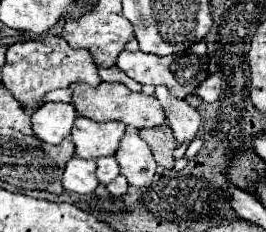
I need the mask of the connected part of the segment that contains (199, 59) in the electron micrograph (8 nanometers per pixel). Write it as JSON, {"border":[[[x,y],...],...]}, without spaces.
{"border":[[[196,43],[192,45],[186,53],[182,55],[166,55],[166,57],[158,57],[158,55],[150,55],[144,51],[122,51],[118,55],[116,65],[134,81],[142,83],[142,85],[168,85],[176,97],[184,99],[186,95],[194,93],[198,89],[198,85],[206,79],[208,75],[208,55],[206,55],[206,43]]]}

